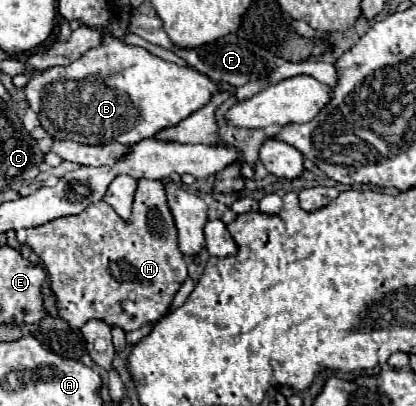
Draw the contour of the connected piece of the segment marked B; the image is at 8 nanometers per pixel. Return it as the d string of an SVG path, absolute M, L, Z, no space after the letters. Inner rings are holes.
M105 33L99 47L89 49L71 65L51 67L31 75L29 83L23 87L23 93L29 107L37 113L41 127L53 139L71 139L81 145L105 145L107 141L119 141L131 147L147 137L155 137L161 129L177 125L179 121L207 105L211 95L217 93L217 85L193 67L167 63L141 47L127 45L121 39Z

